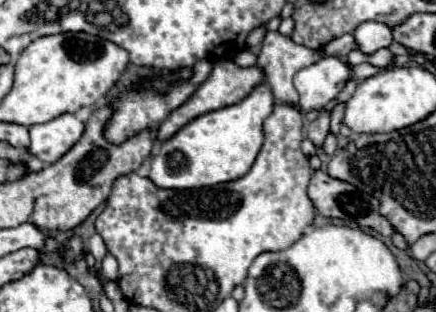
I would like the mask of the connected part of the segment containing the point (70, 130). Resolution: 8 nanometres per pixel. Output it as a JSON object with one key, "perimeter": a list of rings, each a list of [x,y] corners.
{"perimeter":[[[63,113],[41,125],[33,125],[29,127],[31,135],[29,151],[45,163],[55,163],[79,141],[83,129],[85,129],[83,123],[71,113]]]}

